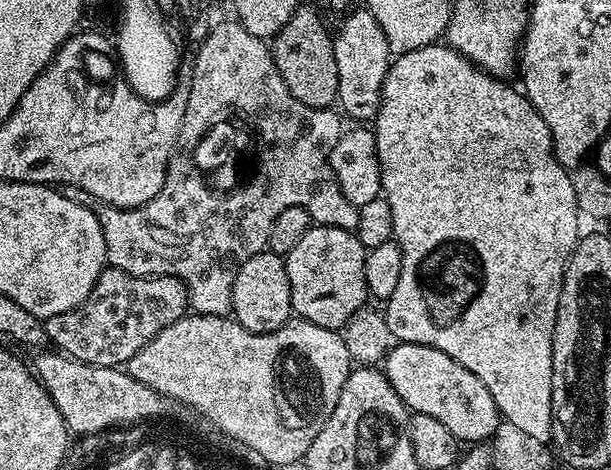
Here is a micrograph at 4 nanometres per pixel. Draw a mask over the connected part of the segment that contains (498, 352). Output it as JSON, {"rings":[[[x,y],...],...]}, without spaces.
{"rings":[[[445,44],[416,48],[412,52],[397,55],[391,61],[384,80],[378,114],[372,120],[382,177],[382,194],[388,200],[388,208],[392,208],[393,241],[398,243],[402,253],[400,284],[396,284],[392,296],[385,299],[384,315],[388,328],[398,342],[436,348],[444,352],[444,356],[452,356],[456,364],[468,368],[468,372],[472,372],[472,376],[476,376],[476,380],[480,380],[480,384],[484,384],[484,388],[492,392],[492,400],[496,400],[499,415],[505,421],[507,418],[510,426],[528,432],[533,439],[549,443],[552,428],[552,336],[556,328],[556,312],[560,308],[564,272],[580,237],[580,211],[571,171],[556,160],[548,124],[544,124],[540,112],[536,112],[521,89],[513,90],[506,85],[510,84],[492,77]]]}

